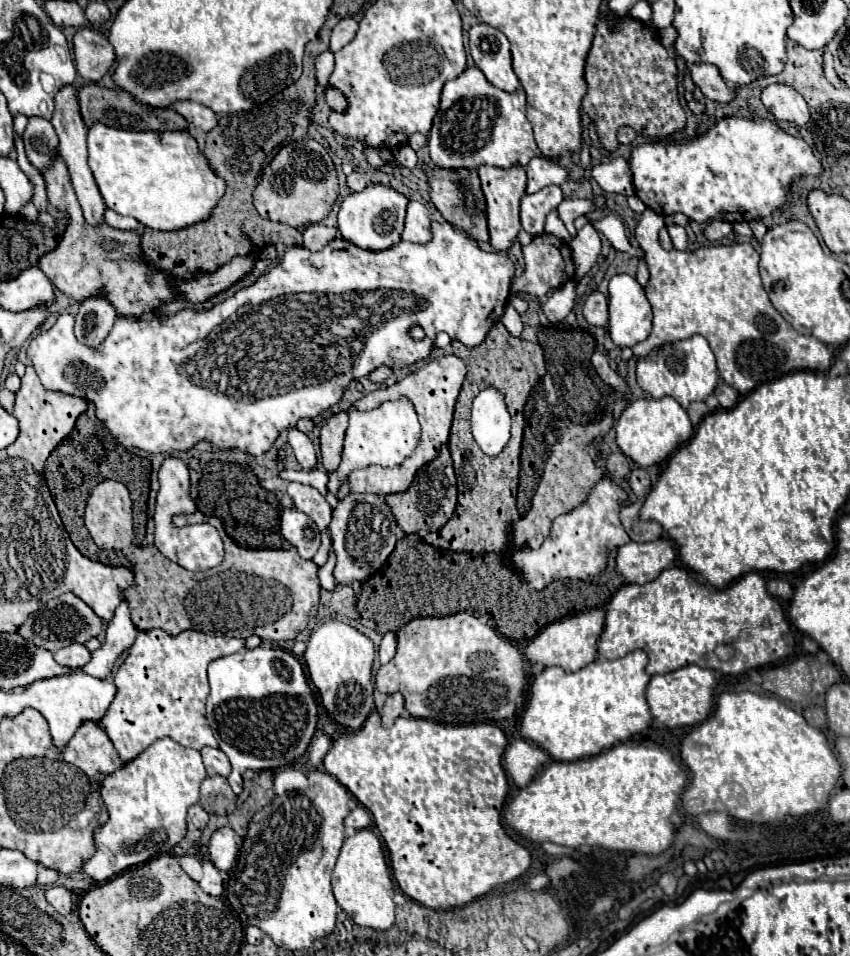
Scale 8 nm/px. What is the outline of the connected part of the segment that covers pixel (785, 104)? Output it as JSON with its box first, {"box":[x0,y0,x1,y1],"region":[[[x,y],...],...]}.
{"box":[762,85,810,125],"region":[[[768,85],[762,89],[762,103],[778,121],[790,121],[796,125],[804,125],[810,119],[810,111],[806,101],[798,91],[786,85]]]}

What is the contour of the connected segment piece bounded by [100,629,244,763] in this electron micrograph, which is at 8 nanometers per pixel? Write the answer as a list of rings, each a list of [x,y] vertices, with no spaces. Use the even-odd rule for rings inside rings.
[[[162,629],[140,631],[126,661],[112,677],[116,697],[100,721],[120,759],[124,763],[132,761],[160,737],[172,737],[180,745],[192,749],[202,749],[204,745],[216,747],[216,737],[204,717],[204,703],[208,697],[206,667],[212,659],[236,653],[242,647],[244,639],[216,637],[192,629],[178,635],[170,635]]]

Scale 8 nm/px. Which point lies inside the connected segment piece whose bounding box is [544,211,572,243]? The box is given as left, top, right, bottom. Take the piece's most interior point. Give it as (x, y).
(553, 225)

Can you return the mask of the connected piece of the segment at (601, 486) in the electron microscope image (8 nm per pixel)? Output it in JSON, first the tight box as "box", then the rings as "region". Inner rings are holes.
{"box":[512,479,630,589],"region":[[[602,479],[590,491],[588,499],[582,505],[554,519],[550,537],[544,541],[540,549],[522,549],[512,557],[514,569],[520,575],[520,579],[526,581],[532,589],[544,589],[548,583],[556,579],[590,579],[598,575],[606,567],[608,551],[630,541],[628,533],[622,533],[618,517],[618,511],[624,503],[626,493],[610,479]]]}

